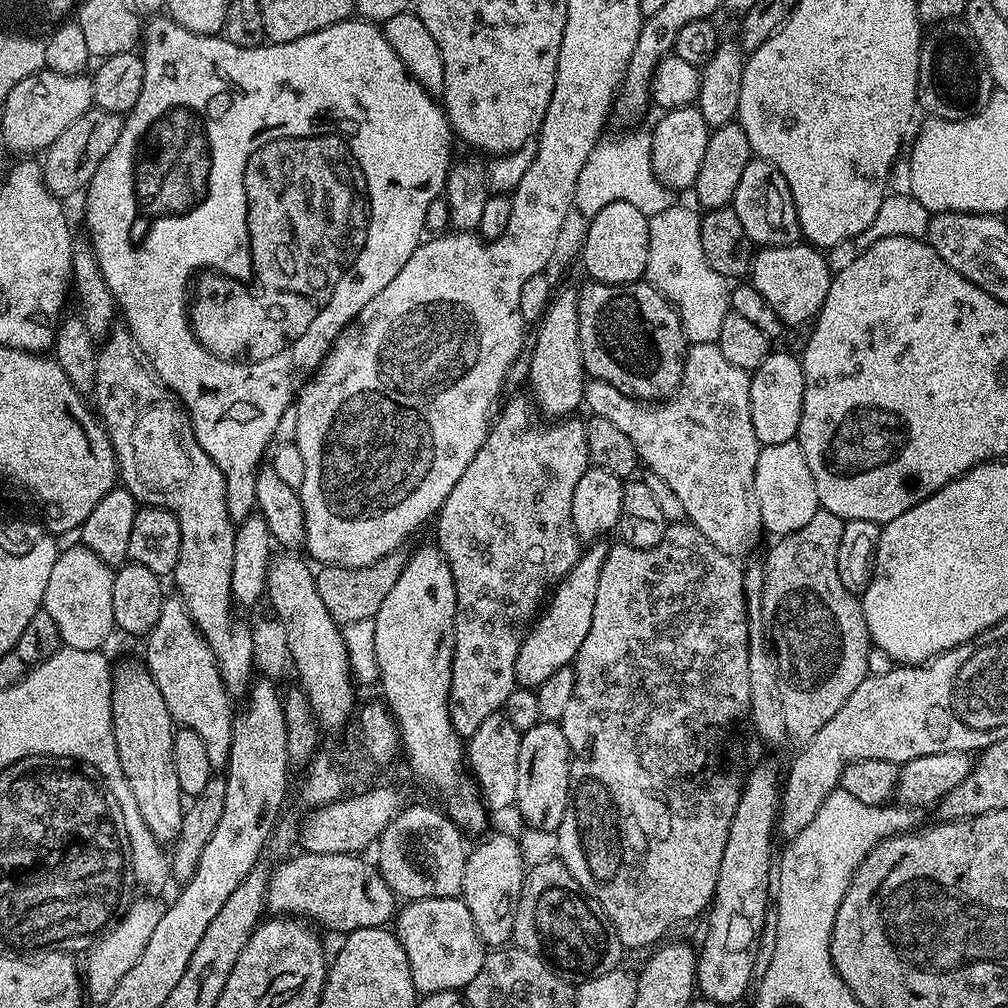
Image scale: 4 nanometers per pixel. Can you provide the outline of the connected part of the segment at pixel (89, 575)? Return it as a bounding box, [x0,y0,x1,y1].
[42,545,115,651]

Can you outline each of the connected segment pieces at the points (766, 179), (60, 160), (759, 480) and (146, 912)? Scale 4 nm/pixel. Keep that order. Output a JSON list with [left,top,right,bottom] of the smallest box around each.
[[732,158,801,246],[42,106,123,198],[755,439,820,537],[82,894,166,1002]]

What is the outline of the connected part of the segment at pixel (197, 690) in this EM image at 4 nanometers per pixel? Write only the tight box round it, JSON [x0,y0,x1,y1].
[144,598,236,722]

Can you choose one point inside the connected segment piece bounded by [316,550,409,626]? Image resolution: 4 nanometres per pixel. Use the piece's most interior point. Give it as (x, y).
(352, 595)

